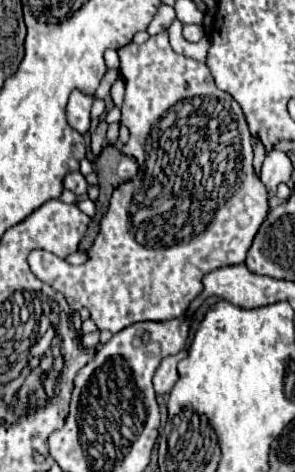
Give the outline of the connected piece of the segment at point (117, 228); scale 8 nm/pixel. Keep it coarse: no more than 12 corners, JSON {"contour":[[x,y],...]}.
{"contour":[[168,30],[118,50],[122,152],[82,266],[112,334],[242,264],[268,214],[242,108]]}

